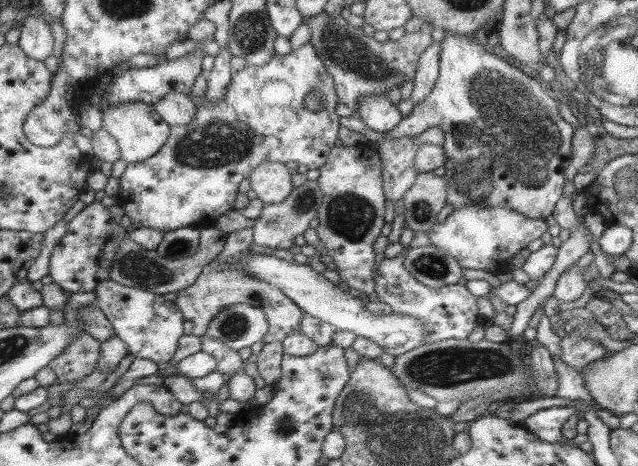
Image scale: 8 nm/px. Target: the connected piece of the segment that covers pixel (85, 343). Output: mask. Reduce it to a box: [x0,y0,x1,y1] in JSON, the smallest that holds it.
[47,332,100,382]

